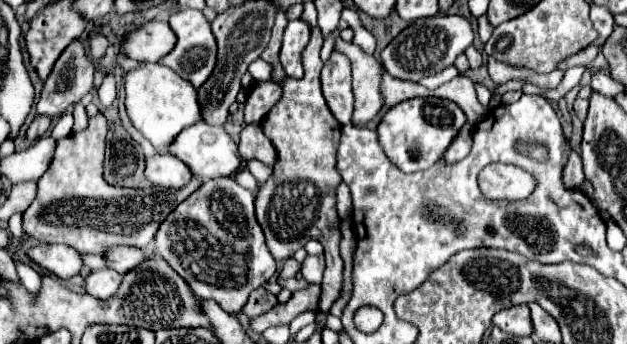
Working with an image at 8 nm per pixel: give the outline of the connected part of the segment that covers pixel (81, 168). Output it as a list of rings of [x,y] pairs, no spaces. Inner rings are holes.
[[[102,113],[90,117],[84,131],[56,141],[54,159],[48,171],[38,179],[36,199],[24,211],[24,233],[44,243],[72,245],[82,253],[102,253],[102,249],[110,245],[132,245],[144,249],[154,241],[158,227],[172,209],[202,185],[202,181],[192,175],[192,181],[180,189],[114,189],[106,185],[102,177],[104,147],[106,119]],[[138,195],[152,195],[156,201],[136,201]]]

